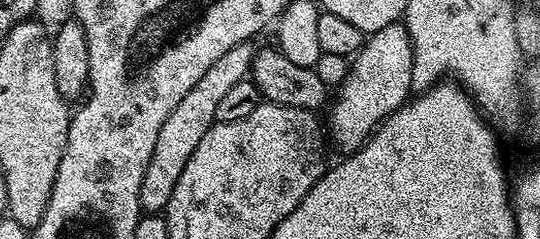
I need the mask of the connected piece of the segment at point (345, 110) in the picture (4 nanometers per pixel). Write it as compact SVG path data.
M393 22L369 35L353 57L345 79L337 87L336 100L329 107L327 133L343 155L349 156L362 146L383 119L394 114L411 97L412 48L405 23Z

